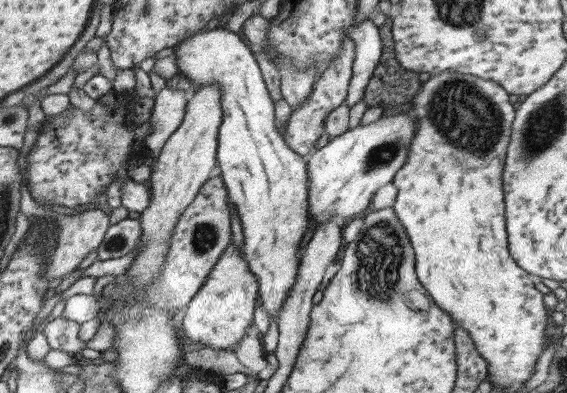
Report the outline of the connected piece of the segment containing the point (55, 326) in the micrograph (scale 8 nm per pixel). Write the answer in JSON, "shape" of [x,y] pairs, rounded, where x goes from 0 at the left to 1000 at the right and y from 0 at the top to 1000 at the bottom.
{"shape":[[[102,804],[81,827],[74,847],[86,885],[139,903],[152,885],[152,870],[139,863],[139,824]]]}

